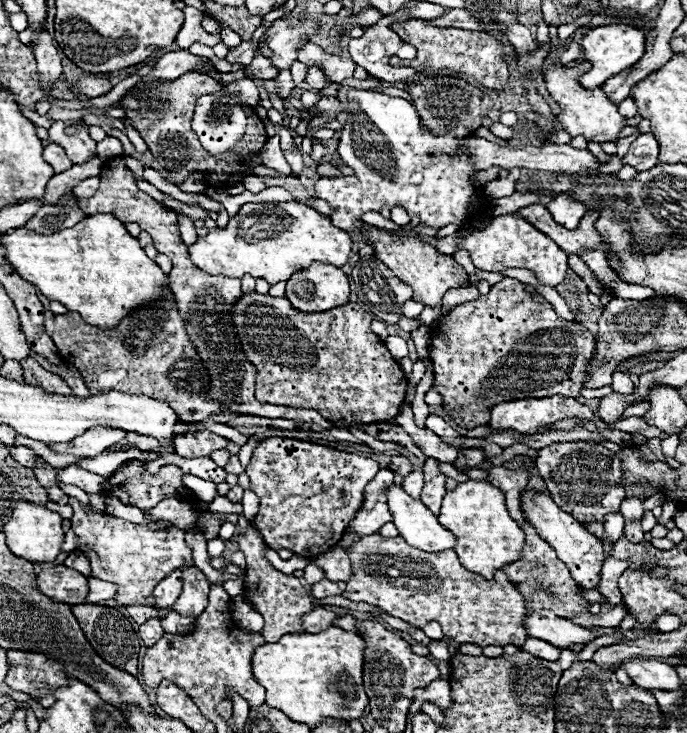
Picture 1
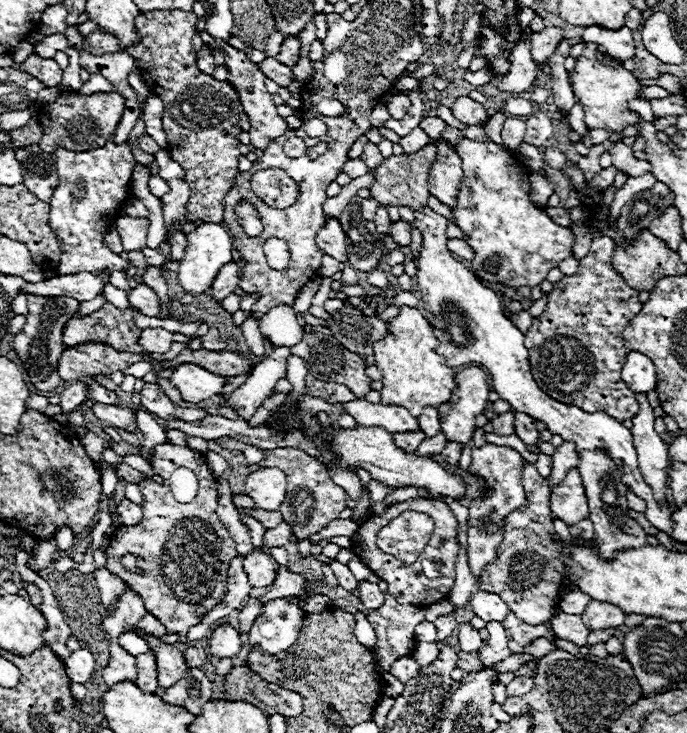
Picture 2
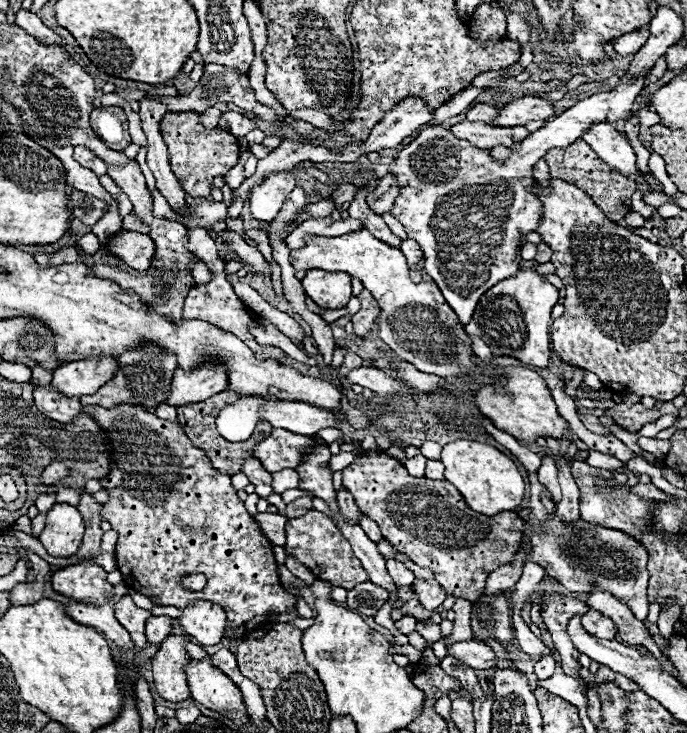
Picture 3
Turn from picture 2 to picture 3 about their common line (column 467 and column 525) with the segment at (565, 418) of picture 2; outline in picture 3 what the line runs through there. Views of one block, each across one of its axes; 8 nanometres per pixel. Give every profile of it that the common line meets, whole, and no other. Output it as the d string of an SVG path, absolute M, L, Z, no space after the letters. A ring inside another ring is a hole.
M522 268L518 274L486 290L472 314L470 324L466 324L464 330L482 338L498 356L512 356L524 364L546 368L550 362L550 312L558 298L558 288L550 284L540 272L534 268Z

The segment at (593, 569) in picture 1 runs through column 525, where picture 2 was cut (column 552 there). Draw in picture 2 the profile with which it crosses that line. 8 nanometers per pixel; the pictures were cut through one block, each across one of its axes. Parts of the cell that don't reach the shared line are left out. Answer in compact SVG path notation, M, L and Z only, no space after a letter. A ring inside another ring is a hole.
M572 468L560 486L552 488L550 508L556 518L562 518L566 524L576 524L582 518L588 518L588 498L582 486L582 478L576 468Z

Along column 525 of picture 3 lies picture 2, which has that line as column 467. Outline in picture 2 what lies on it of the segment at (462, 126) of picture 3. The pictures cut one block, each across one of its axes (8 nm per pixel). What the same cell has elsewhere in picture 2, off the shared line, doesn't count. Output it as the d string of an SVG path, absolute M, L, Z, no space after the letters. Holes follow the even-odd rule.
M468 126L468 128L460 130L460 134L462 134L464 138L468 138L468 140L472 140L472 142L486 142L486 140L488 140L484 128L480 128L480 126Z

